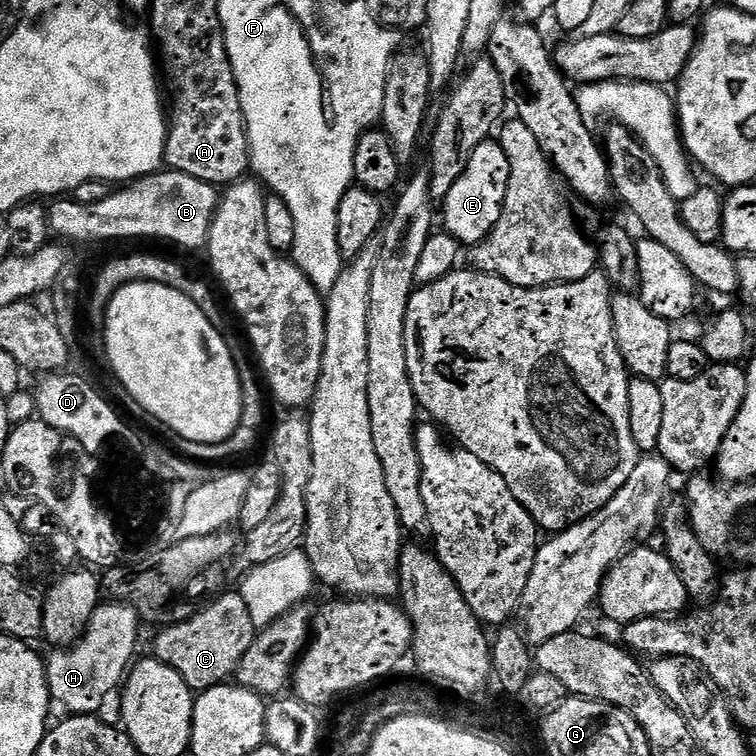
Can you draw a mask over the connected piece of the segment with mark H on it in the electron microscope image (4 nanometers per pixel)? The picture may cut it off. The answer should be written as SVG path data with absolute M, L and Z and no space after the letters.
M101 602L90 618L87 632L67 650L53 651L56 653L47 657L48 695L65 708L65 713L99 713L104 699L121 687L134 660L140 620L141 613L127 602Z

